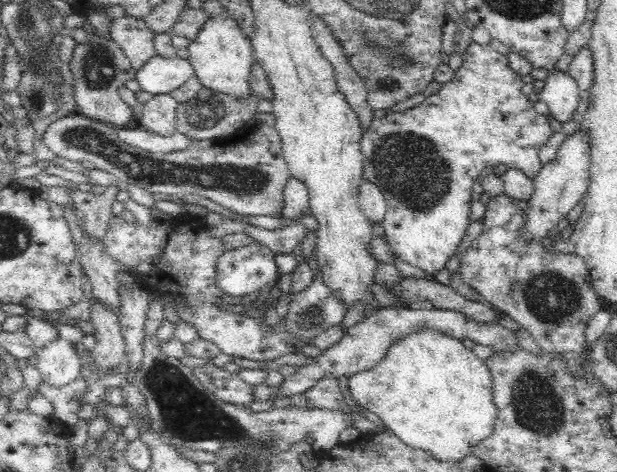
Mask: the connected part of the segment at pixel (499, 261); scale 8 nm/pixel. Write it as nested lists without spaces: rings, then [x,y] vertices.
[[[505,194],[490,199],[486,206],[486,211],[484,212],[484,222],[485,224],[482,225],[481,234],[475,238],[472,245],[460,258],[459,272],[461,273],[463,283],[467,283],[475,293],[479,294],[481,300],[487,302],[492,308],[495,308],[495,310],[499,310],[499,312],[502,312],[504,315],[508,315],[511,319],[515,320],[515,322],[518,322],[523,329],[529,331],[533,339],[535,339],[544,352],[559,354],[559,356],[564,358],[564,362],[567,364],[567,367],[571,369],[571,372],[577,373],[578,370],[582,368],[582,359],[578,357],[582,356],[582,352],[585,349],[585,330],[593,314],[601,308],[596,292],[592,289],[592,286],[585,282],[588,272],[585,262],[574,252],[564,255],[558,252],[549,253],[549,250],[546,249],[544,244],[537,243],[537,241],[533,241],[528,245],[520,244],[520,229],[524,226],[524,209],[519,209],[519,207],[513,203],[513,200]]]

